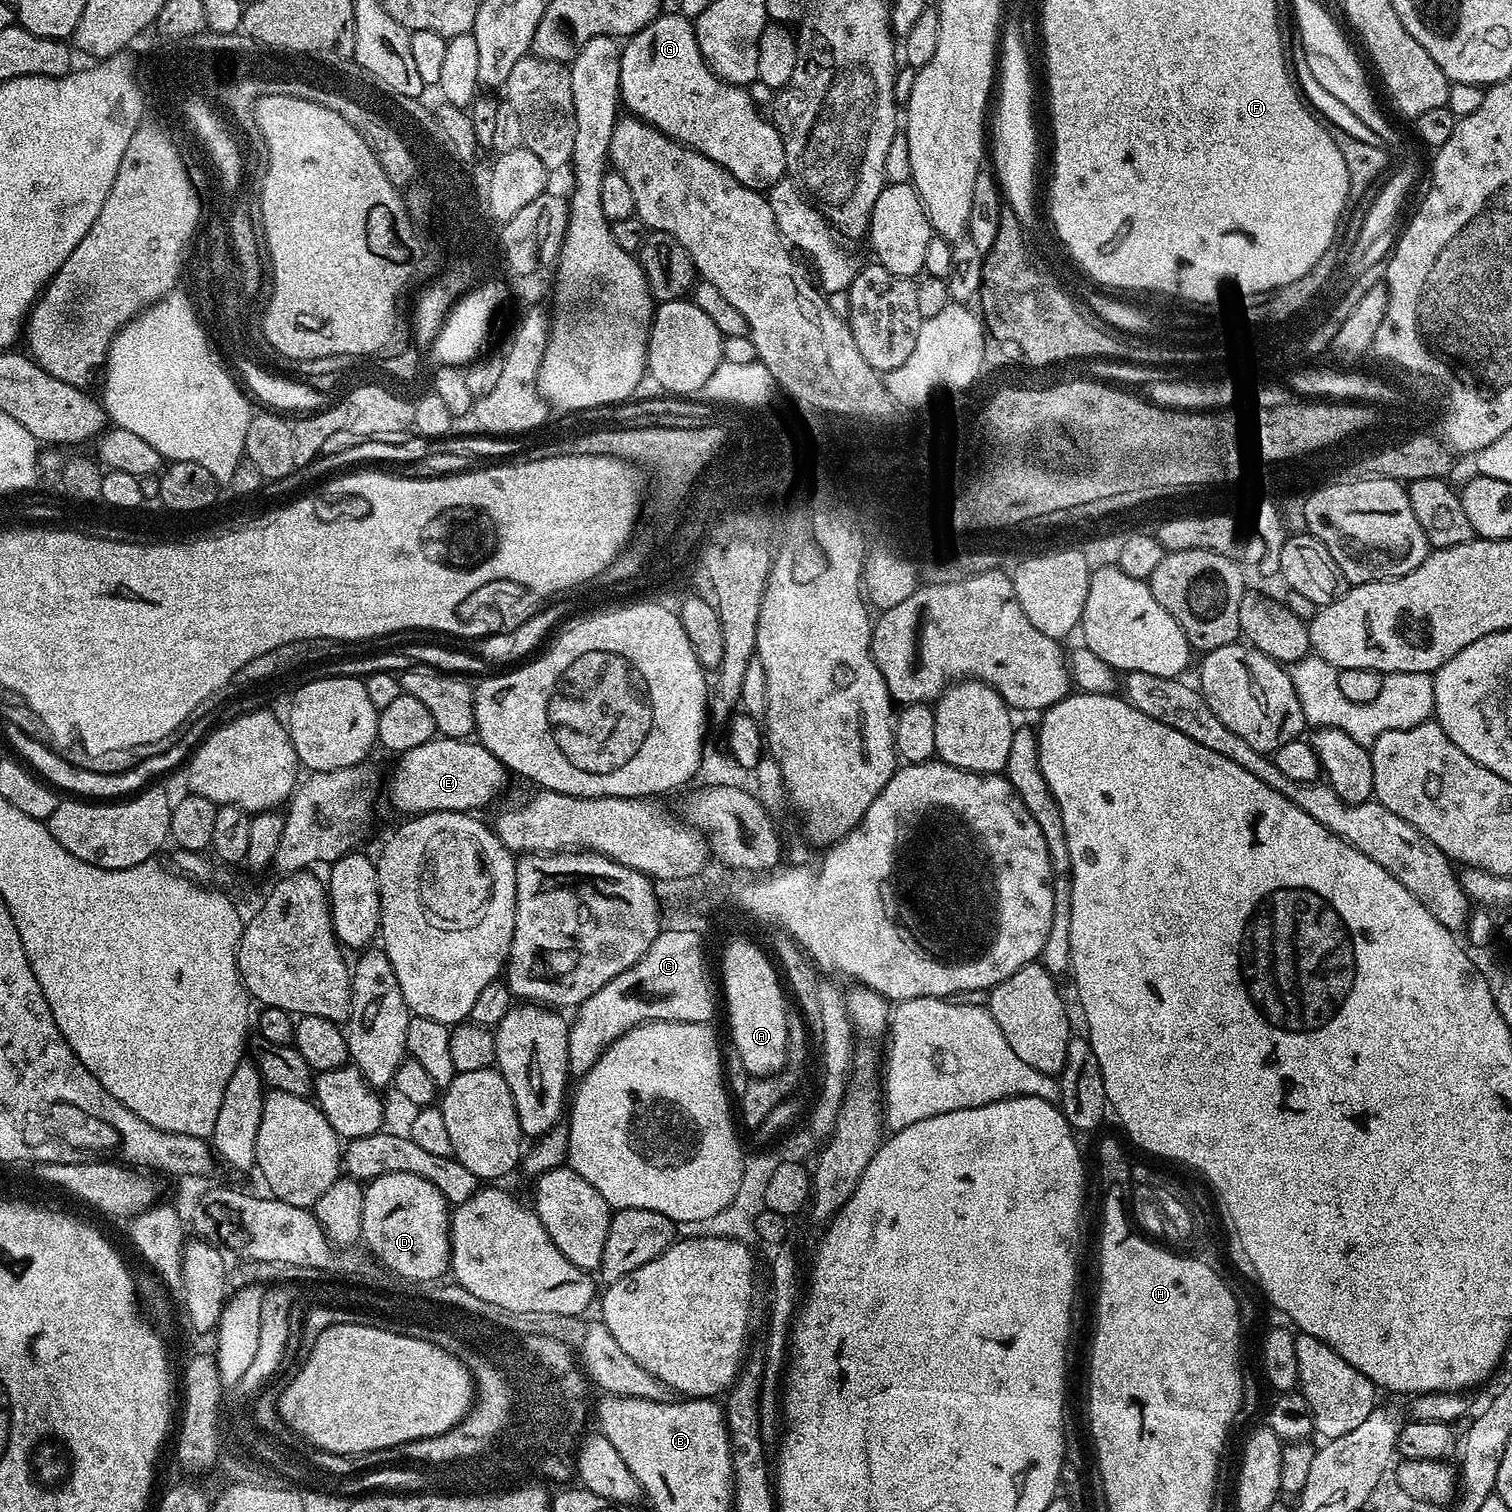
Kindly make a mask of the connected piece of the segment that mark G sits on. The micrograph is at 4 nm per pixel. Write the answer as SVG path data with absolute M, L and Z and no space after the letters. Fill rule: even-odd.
M661 14L656 17L654 22L650 22L640 32L635 32L633 36L623 45L620 54L620 100L622 101L631 115L641 119L646 124L651 124L659 132L664 133L672 140L677 140L679 144L685 144L687 148L693 148L694 151L700 152L706 158L710 158L714 162L718 162L718 166L722 166L727 170L731 176L738 178L738 182L742 182L742 186L746 186L755 192L767 193L768 189L774 187L779 180L785 179L786 169L788 163L786 162L786 154L784 153L784 140L780 136L775 123L771 119L764 120L762 113L756 109L756 104L752 101L750 91L743 87L729 84L725 80L721 80L712 69L709 68L707 61L704 60L703 55L699 52L698 42L695 40L695 30L693 28L693 21L689 17L679 14L664 15Z

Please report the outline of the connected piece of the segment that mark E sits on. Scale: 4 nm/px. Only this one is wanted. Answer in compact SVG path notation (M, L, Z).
M434 738L430 742L422 742L422 746L414 746L414 750L406 750L395 757L396 765L392 768L392 777L387 777L386 792L388 800L400 812L408 812L409 817L419 816L425 812L466 812L479 813L479 808L492 804L508 788L510 773L504 763L483 744L472 738L449 740Z

